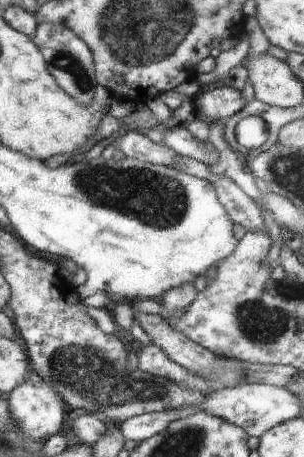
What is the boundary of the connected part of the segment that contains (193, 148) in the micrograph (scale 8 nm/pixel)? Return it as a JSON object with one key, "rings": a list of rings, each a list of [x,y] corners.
{"rings":[[[185,125],[169,129],[165,133],[164,145],[181,157],[205,163],[209,168],[220,161],[219,149],[211,141],[203,142],[195,138]]]}

